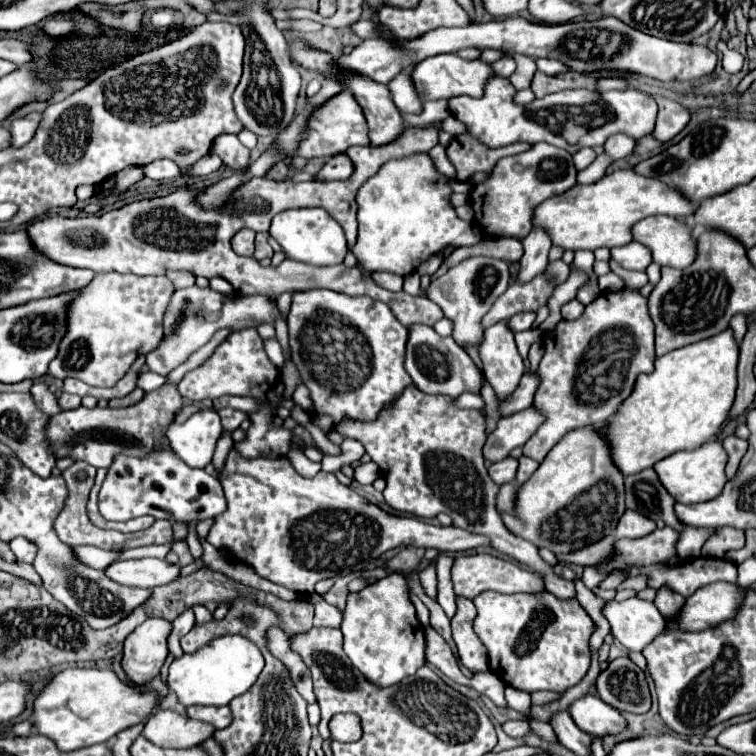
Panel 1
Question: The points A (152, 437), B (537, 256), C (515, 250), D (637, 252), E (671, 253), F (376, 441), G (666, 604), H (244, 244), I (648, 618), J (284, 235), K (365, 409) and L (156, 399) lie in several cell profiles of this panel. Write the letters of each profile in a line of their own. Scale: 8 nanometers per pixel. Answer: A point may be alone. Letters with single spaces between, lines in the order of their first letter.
A L
B
C
D
E
F
G
H
I
J
K

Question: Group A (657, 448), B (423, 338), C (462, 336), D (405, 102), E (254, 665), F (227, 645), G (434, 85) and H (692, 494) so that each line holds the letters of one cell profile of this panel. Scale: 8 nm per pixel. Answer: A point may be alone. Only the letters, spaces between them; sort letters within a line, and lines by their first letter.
A
B
C
D
E F
G
H

